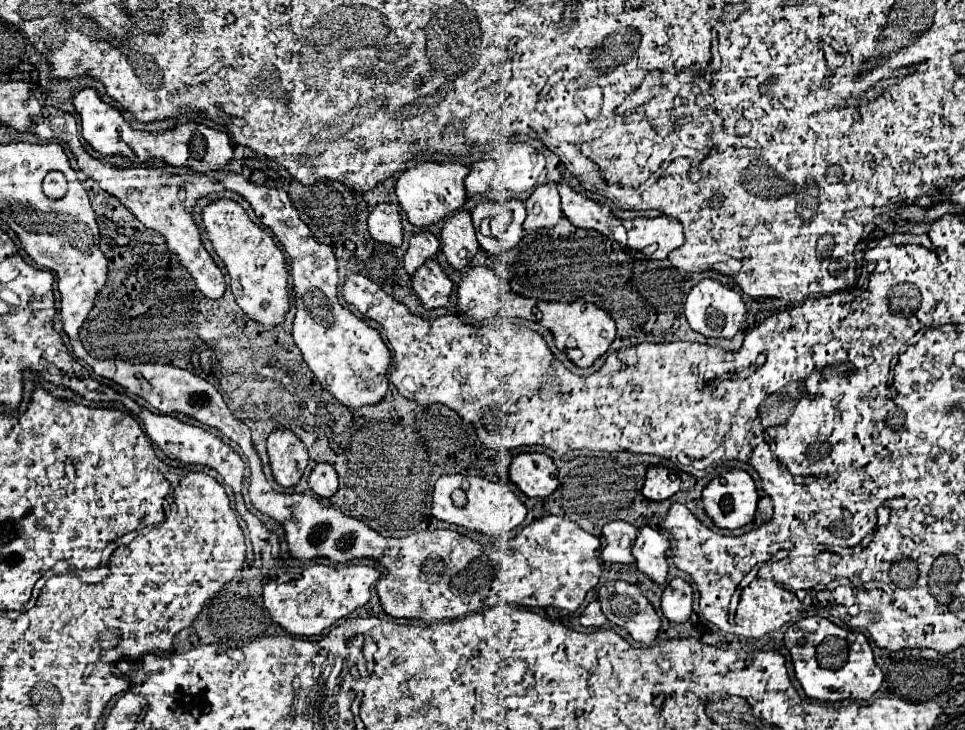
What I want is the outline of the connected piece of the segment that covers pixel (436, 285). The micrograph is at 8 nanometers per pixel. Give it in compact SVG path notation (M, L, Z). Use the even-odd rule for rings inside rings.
M434 257L416 269L412 275L412 287L426 309L444 307L452 293L452 281Z

